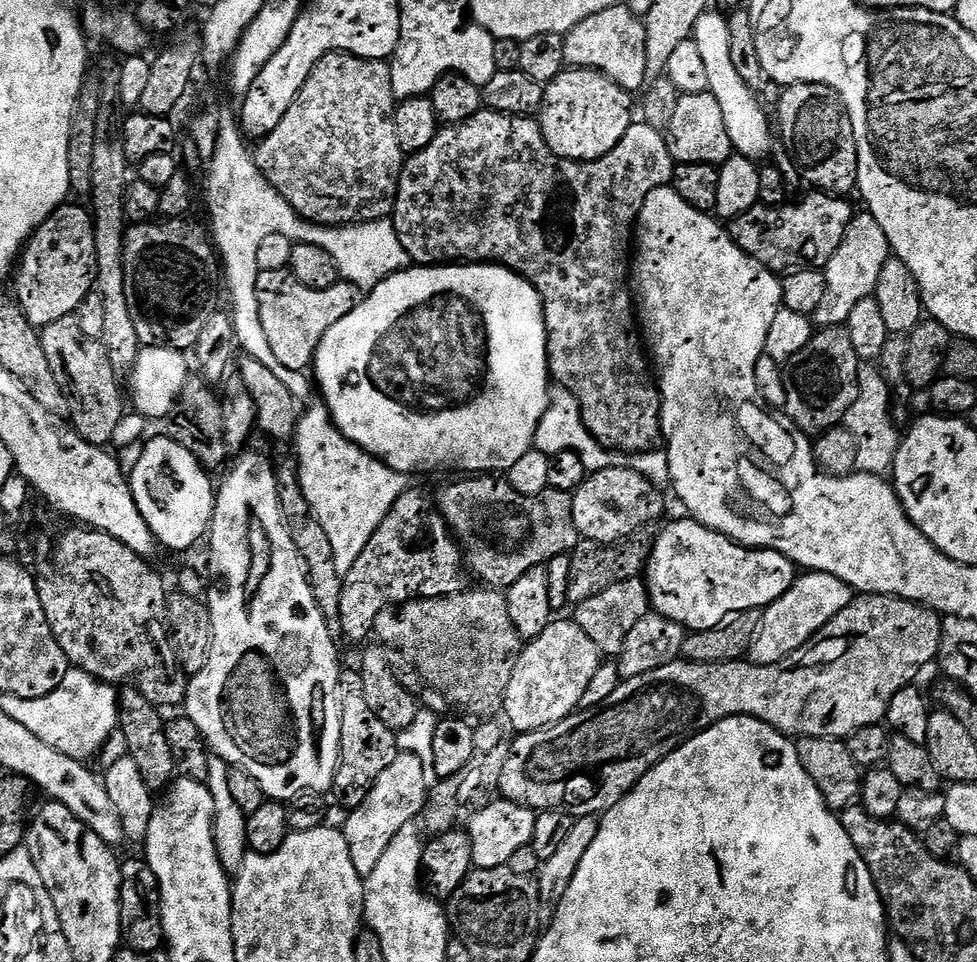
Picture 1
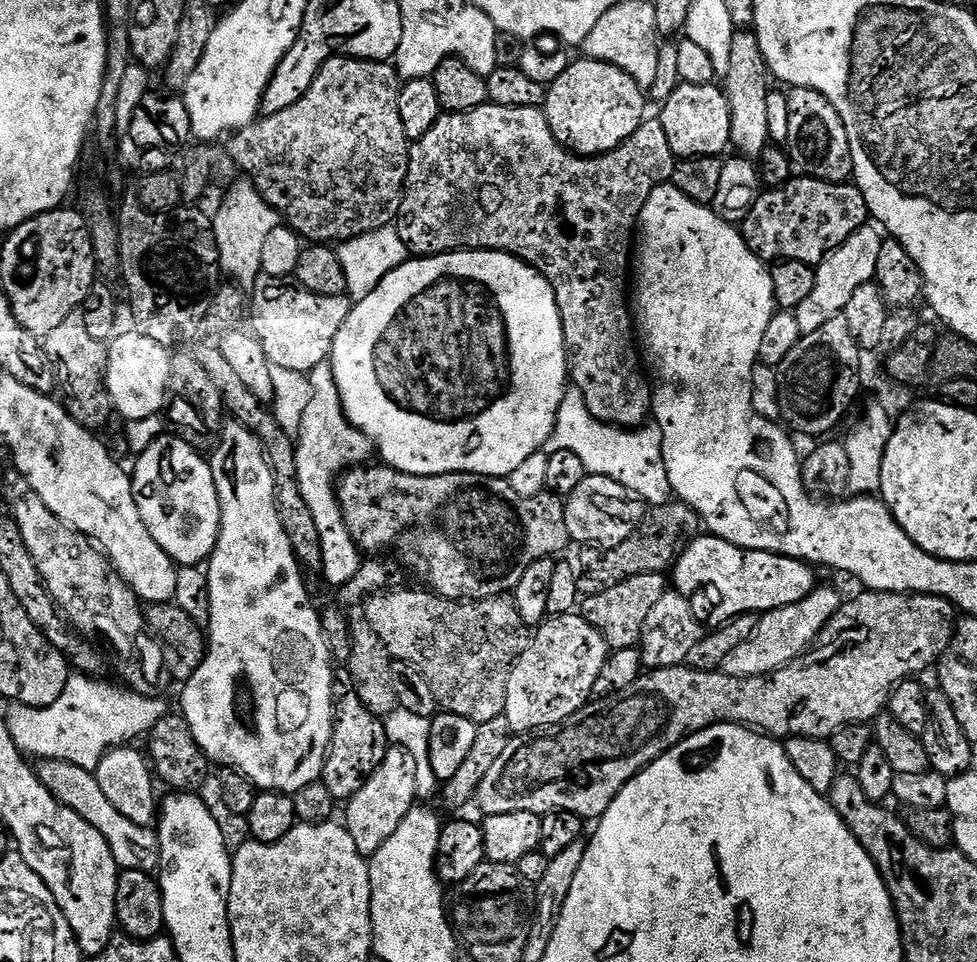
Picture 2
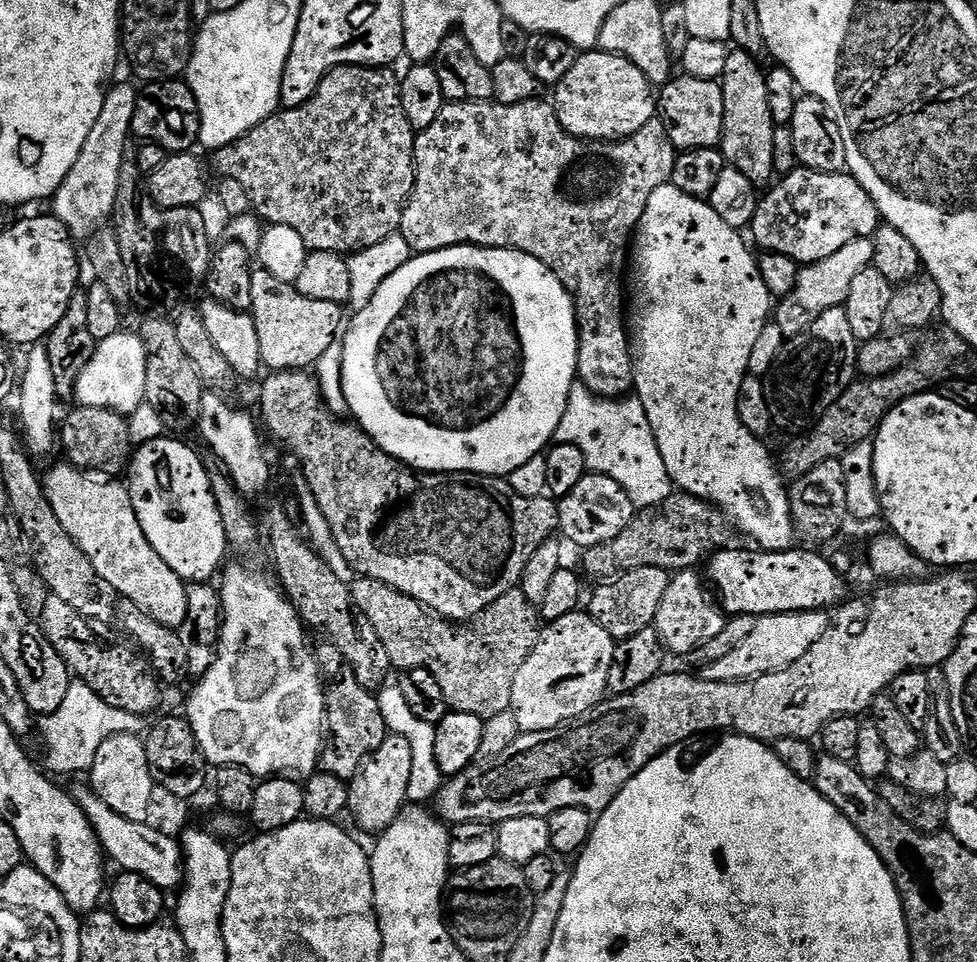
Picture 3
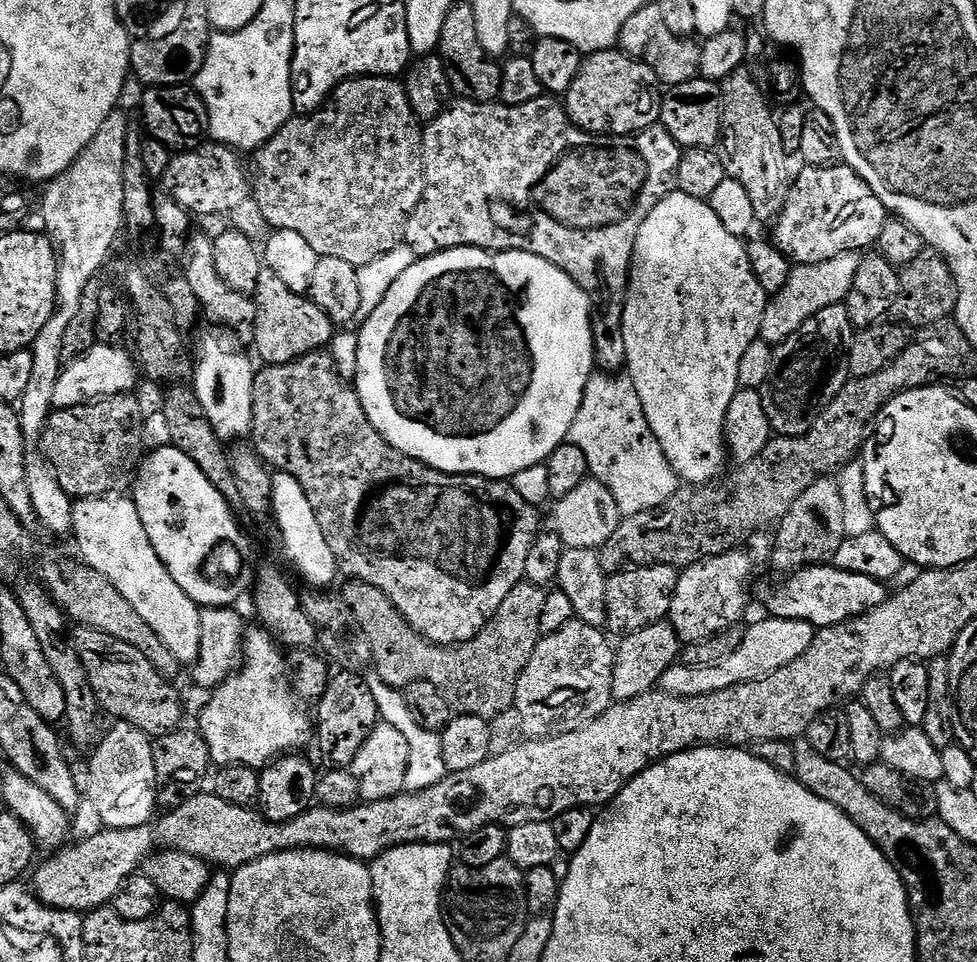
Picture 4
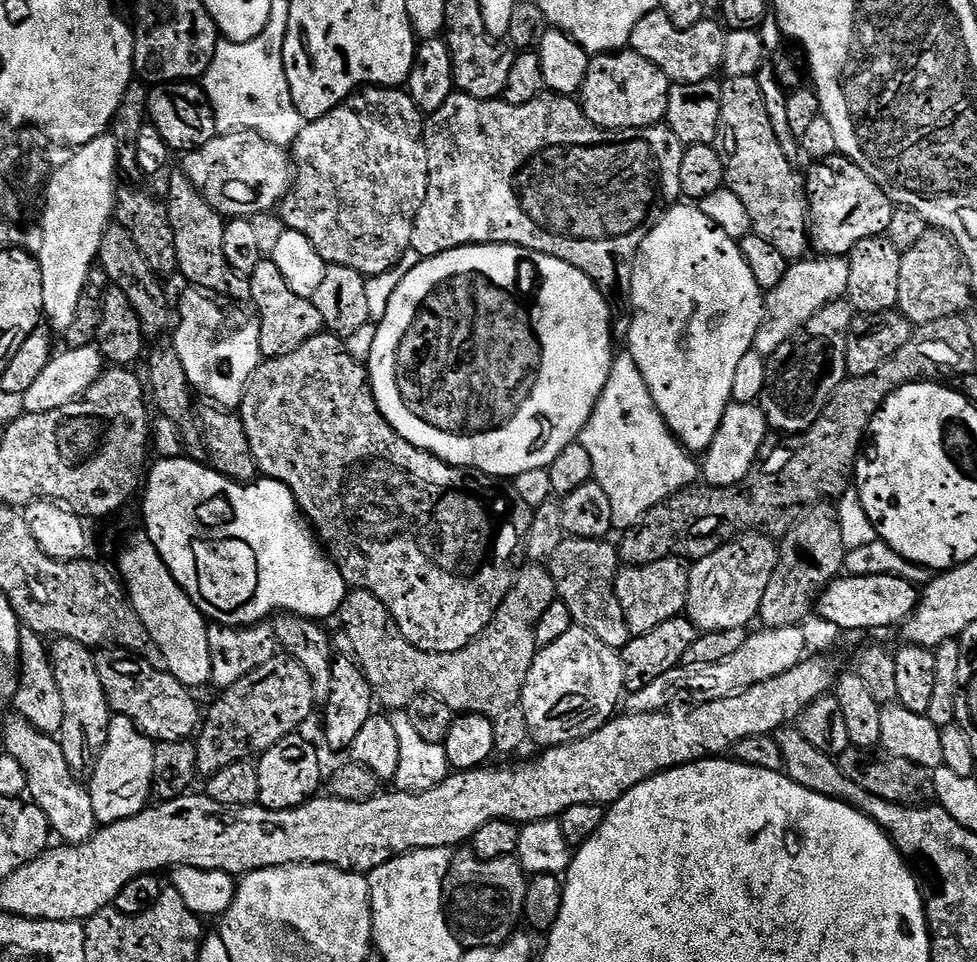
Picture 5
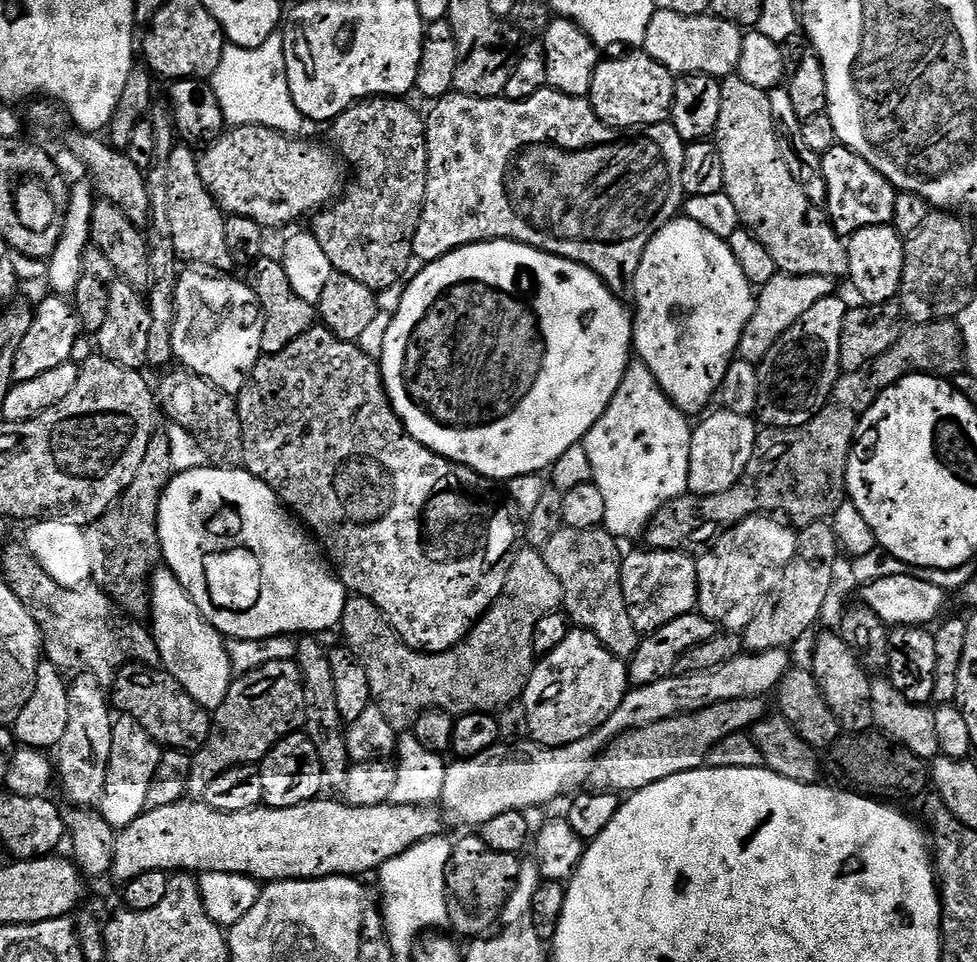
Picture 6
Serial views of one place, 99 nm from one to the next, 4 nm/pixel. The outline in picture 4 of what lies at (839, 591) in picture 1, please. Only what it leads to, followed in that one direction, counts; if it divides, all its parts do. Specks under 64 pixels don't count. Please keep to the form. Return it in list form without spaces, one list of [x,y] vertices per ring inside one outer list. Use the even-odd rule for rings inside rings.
[[[767,619],[748,628],[746,638],[742,638],[742,646],[738,646],[730,658],[707,666],[689,666],[677,662],[670,670],[666,670],[666,674],[662,674],[659,687],[683,697],[701,696],[706,692],[717,692],[735,684],[743,684],[745,680],[759,680],[762,676],[769,676],[771,672],[788,667],[790,662],[794,662],[806,651],[814,629],[811,624],[800,620]]]

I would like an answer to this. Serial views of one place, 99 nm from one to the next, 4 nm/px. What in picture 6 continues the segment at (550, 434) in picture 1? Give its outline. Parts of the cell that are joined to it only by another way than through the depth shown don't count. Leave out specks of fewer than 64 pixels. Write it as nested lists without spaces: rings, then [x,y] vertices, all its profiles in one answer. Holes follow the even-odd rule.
[[[639,358],[633,359],[624,372],[614,398],[610,398],[610,406],[606,406],[602,418],[594,422],[582,441],[590,457],[593,481],[598,490],[602,490],[602,499],[606,501],[606,518],[602,527],[617,541],[643,537],[654,514],[658,514],[664,504],[688,492],[692,430],[689,417],[672,405],[672,399],[665,394],[662,386],[658,386],[658,378],[650,374],[650,366],[646,366]]]

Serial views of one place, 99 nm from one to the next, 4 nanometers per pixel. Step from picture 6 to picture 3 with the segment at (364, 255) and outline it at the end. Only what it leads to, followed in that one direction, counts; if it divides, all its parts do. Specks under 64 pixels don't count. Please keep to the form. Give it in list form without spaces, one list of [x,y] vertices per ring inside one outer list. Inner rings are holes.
[[[345,62],[342,66],[332,68],[317,84],[314,95],[302,106],[277,111],[276,115],[266,118],[258,126],[254,126],[254,130],[250,130],[230,146],[215,149],[211,153],[211,171],[214,174],[215,172],[218,173],[219,177],[242,182],[242,186],[246,189],[248,195],[249,205],[261,221],[267,222],[269,225],[290,226],[290,230],[298,230],[298,234],[302,234],[302,242],[306,242],[306,246],[314,252],[351,254],[360,251],[362,248],[378,246],[386,238],[397,235],[402,222],[404,207],[407,206],[409,198],[412,197],[412,191],[416,185],[417,133],[410,126],[410,122],[406,118],[406,110],[402,106],[402,98],[400,97],[401,77],[399,75],[395,76],[392,70],[384,66],[363,66],[364,68],[359,68],[356,64],[359,63]]]

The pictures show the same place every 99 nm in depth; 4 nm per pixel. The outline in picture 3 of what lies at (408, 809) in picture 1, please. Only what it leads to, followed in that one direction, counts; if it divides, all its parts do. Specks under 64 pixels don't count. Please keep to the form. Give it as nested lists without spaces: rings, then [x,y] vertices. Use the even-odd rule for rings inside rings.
[[[389,734],[378,746],[378,750],[373,752],[367,760],[364,761],[359,772],[356,773],[351,782],[348,784],[348,812],[350,816],[356,819],[356,824],[364,832],[373,832],[379,834],[384,829],[399,820],[406,808],[408,798],[408,787],[410,786],[410,770],[412,769],[412,759],[410,758],[410,742],[401,736]]]

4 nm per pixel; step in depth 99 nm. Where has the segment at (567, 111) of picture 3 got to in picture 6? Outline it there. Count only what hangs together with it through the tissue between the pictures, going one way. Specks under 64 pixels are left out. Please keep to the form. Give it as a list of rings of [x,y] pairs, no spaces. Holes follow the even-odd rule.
[[[632,50],[629,56],[616,56],[613,60],[601,59],[600,65],[594,70],[594,82],[590,86],[587,99],[592,105],[594,114],[606,126],[611,128],[647,128],[650,124],[665,123],[672,115],[672,103],[674,102],[674,90],[676,80],[673,73],[666,70],[654,58],[650,58],[643,50]]]

